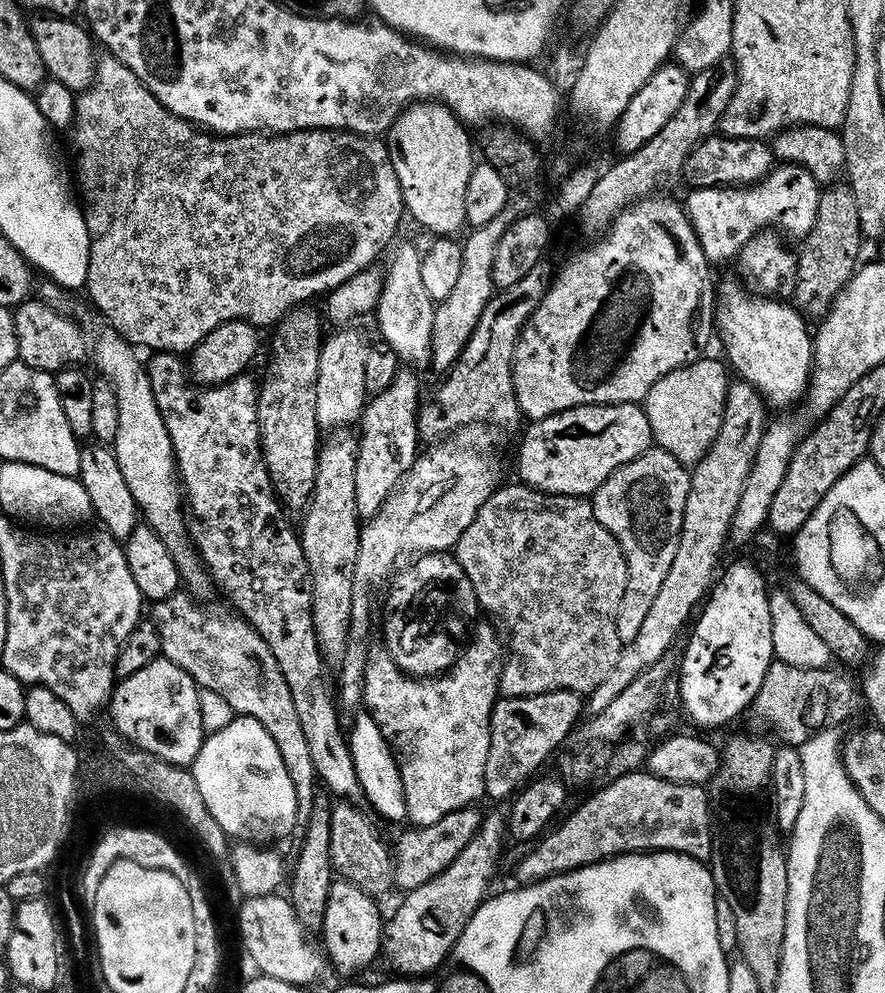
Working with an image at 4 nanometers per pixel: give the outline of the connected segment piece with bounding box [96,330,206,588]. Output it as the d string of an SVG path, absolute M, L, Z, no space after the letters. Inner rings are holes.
M107 330L96 340L96 364L104 368L103 375L110 381L118 400L118 430L114 441L114 451L118 466L122 466L122 475L126 477L126 486L134 494L136 507L142 513L149 528L152 528L166 542L166 550L176 563L181 581L185 585L193 584L200 588L206 577L206 565L200 559L195 543L190 535L190 524L180 513L186 504L182 495L182 481L176 466L176 451L166 430L162 410L154 398L154 386L148 377L148 369L136 357L129 341L115 330Z

